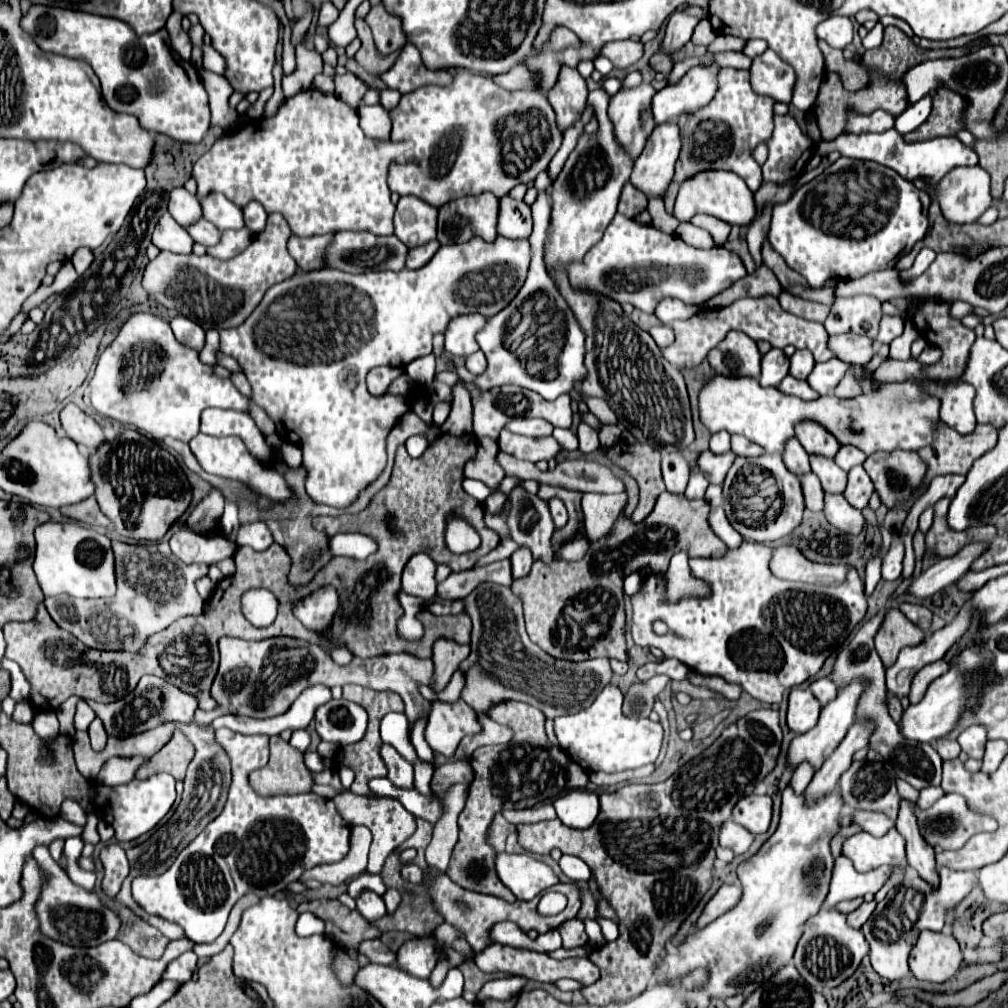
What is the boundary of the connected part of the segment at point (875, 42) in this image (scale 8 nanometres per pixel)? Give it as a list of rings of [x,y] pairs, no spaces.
[[[876,22],[876,26],[866,34],[866,38],[862,38],[862,44],[866,50],[878,48],[882,44],[882,30],[884,30],[884,26],[880,22]]]

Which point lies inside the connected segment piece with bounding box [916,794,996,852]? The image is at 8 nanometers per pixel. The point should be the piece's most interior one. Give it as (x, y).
(948, 824)

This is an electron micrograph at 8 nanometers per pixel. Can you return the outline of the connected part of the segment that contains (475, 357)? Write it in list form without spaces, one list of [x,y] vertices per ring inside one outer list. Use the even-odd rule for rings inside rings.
[[[480,350],[466,356],[466,370],[472,372],[474,376],[478,376],[478,374],[482,374],[486,370],[486,358],[484,358],[484,354]]]

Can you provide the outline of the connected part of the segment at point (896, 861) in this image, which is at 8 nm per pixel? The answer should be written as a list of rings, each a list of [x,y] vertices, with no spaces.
[[[890,828],[884,836],[876,838],[868,832],[856,832],[854,836],[846,838],[842,844],[842,854],[854,862],[854,868],[860,872],[868,872],[872,868],[878,868],[882,864],[898,866],[894,878],[890,876],[888,884],[883,886],[874,896],[876,902],[882,901],[888,890],[896,884],[900,884],[900,878],[904,878],[904,870],[908,866],[904,858],[904,838],[900,838],[896,828]]]

